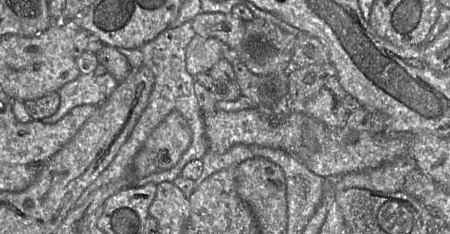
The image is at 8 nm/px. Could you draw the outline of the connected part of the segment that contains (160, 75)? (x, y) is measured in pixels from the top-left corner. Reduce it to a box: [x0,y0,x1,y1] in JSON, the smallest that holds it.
[75,22,208,206]

